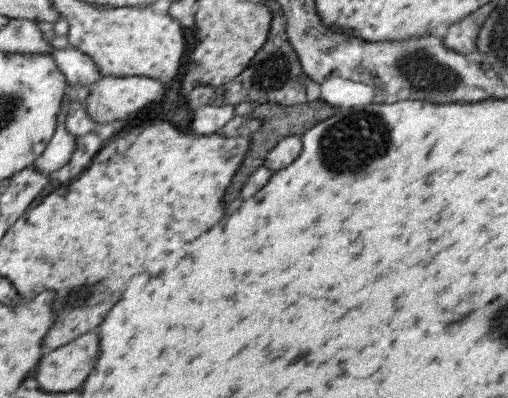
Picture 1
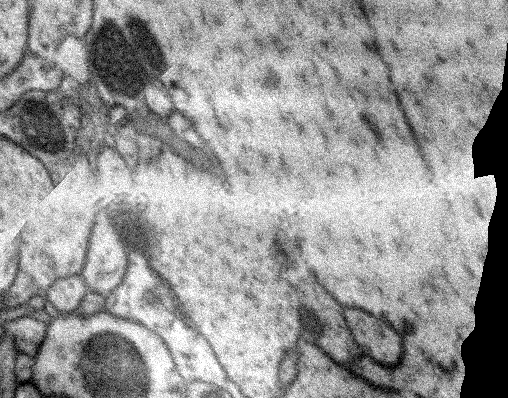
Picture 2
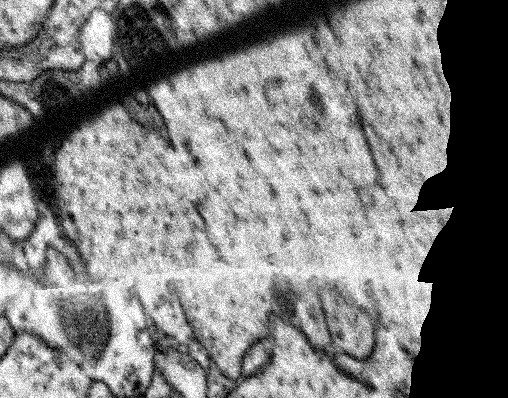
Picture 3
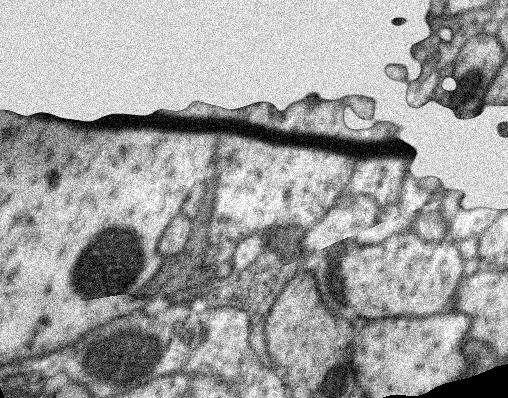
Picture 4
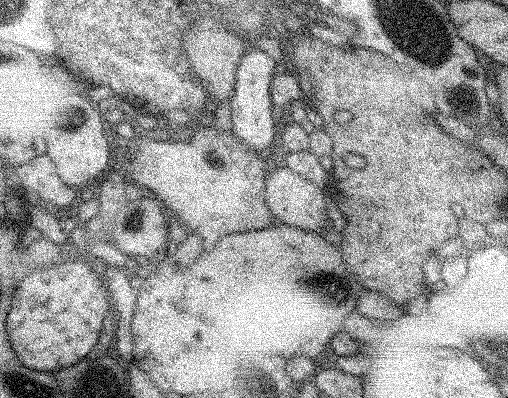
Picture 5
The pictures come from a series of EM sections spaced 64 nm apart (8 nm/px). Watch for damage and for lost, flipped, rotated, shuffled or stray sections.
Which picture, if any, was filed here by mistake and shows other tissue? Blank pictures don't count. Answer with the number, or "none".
5

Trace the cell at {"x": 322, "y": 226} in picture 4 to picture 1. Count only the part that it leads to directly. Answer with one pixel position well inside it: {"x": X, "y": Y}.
{"x": 114, "y": 99}

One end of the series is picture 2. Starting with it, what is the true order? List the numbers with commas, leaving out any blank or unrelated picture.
2, 3, 1, 4

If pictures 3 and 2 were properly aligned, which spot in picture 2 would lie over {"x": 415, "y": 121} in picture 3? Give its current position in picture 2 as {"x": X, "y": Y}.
{"x": 460, "y": 113}

